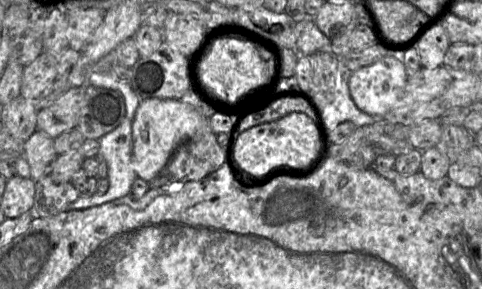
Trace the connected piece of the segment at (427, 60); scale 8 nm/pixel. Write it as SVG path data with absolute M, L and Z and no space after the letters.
M444 25L430 29L417 46L422 68L437 68L443 65L445 54L451 45Z

